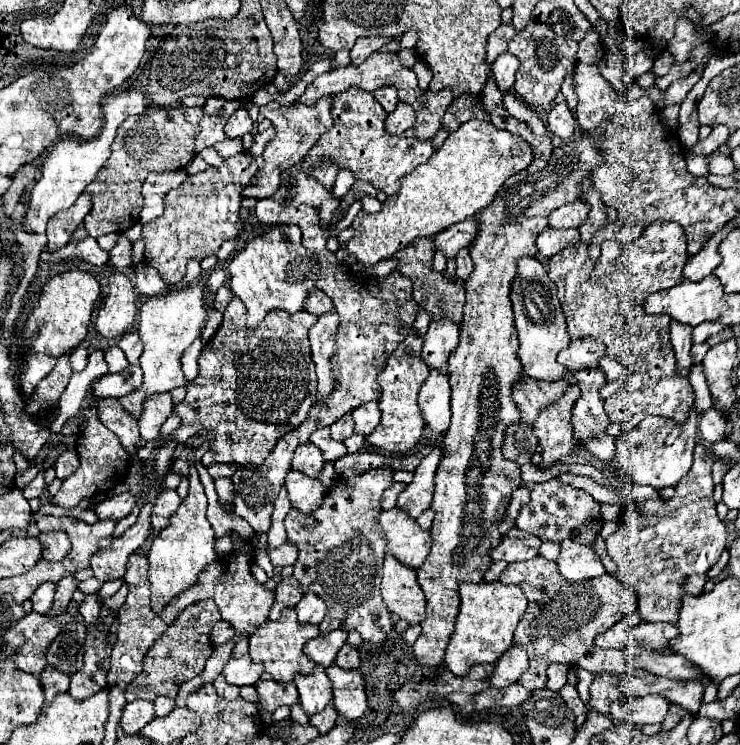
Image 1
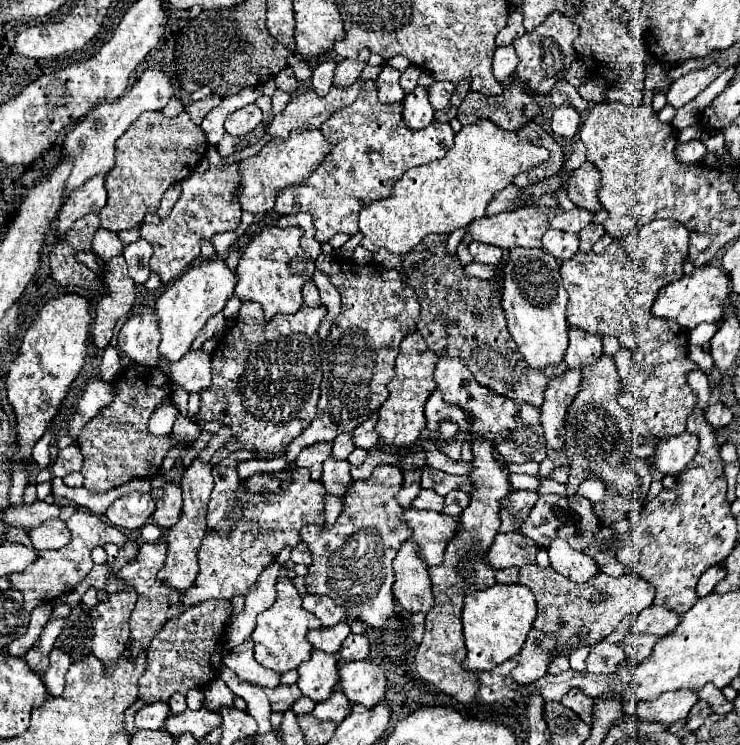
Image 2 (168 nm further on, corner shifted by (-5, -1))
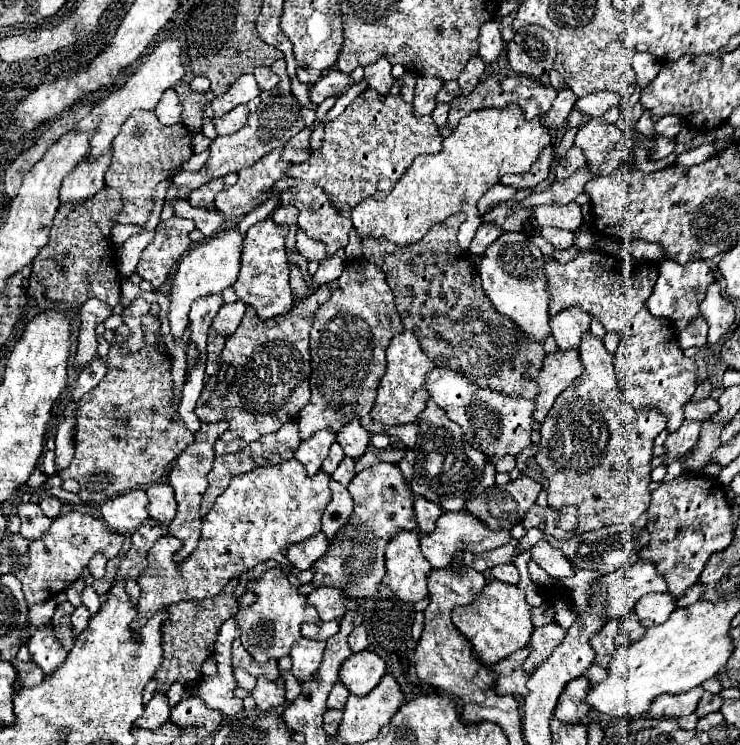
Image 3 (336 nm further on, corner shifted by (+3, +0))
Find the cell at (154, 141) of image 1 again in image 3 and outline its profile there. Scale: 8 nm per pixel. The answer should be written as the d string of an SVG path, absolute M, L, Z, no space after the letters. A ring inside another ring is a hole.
M135 110L121 126L121 132L113 140L113 160L105 172L105 184L123 194L123 210L117 218L121 224L145 224L151 212L151 198L161 180L171 170L179 168L191 158L191 134L183 124L163 126L155 112Z

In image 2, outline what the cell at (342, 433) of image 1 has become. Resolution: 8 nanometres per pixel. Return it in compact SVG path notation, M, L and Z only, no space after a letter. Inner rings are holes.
M341 433L337 435L337 439L333 441L333 455L335 459L347 459L347 455L355 449L351 433Z

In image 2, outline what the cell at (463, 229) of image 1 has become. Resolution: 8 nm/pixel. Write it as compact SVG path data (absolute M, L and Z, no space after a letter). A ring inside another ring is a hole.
M519 207L513 211L505 211L493 217L475 219L475 223L467 225L467 233L473 237L473 241L497 245L503 251L509 251L513 247L541 247L541 237L549 229L549 219L555 215L549 207Z

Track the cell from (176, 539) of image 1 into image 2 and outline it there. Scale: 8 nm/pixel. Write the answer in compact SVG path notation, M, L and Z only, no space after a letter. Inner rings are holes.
M223 427L219 433L215 433L209 441L209 445L191 461L191 465L185 469L183 479L181 479L181 489L183 489L183 511L179 521L169 529L167 535L167 559L163 569L157 573L157 579L167 583L171 589L175 591L183 591L189 589L193 585L193 581L199 575L199 563L197 563L197 551L199 545L205 539L207 533L207 523L205 523L205 513L207 513L207 503L209 503L209 495L213 489L213 477L211 477L211 465L209 459L211 455L221 449L227 441L231 439L231 429Z

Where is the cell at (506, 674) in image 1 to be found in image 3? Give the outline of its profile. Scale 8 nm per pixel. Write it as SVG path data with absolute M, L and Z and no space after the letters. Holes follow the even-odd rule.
M557 622L535 628L533 636L531 636L531 642L529 642L533 652L527 658L527 662L523 664L523 668L533 672L535 666L541 666L553 654L555 646L559 646L559 642L563 642L563 634L565 634L565 630Z

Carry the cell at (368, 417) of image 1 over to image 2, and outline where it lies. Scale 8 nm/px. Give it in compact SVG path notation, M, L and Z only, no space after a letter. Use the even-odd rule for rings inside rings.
M373 413L365 423L355 427L353 431L353 443L361 449L371 449L377 443L377 433L375 433L375 423L377 423L377 413Z

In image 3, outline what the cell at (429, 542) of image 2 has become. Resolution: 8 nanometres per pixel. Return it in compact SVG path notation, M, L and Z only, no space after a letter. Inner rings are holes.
M445 512L437 520L437 528L431 534L419 534L421 538L421 550L423 556L429 560L433 568L447 568L453 558L461 552L487 552L493 548L499 548L507 542L511 542L511 532L509 530L489 530L487 524L483 524L479 518L475 518L469 512Z

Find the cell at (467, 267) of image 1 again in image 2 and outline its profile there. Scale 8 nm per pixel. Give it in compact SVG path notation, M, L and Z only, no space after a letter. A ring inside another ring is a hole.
M473 241L469 245L469 253L473 255L475 263L483 263L483 265L499 265L503 261L503 251L495 245L485 245L485 243Z

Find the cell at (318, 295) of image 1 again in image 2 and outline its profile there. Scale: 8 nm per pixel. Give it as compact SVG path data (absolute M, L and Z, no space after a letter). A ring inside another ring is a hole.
M309 281L309 283L303 285L303 301L305 301L305 305L309 305L309 307L319 307L319 305L321 305L321 301L319 301L319 291L317 291L317 287L315 287L313 281Z

